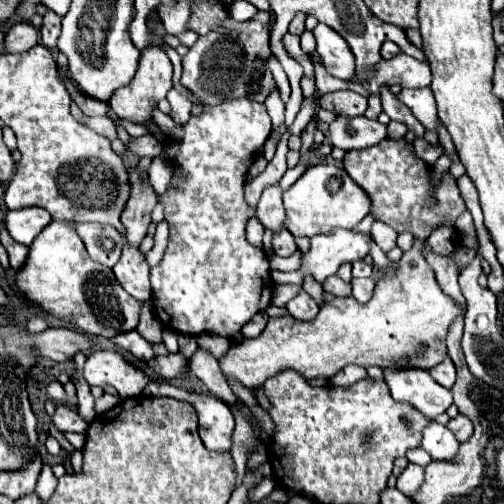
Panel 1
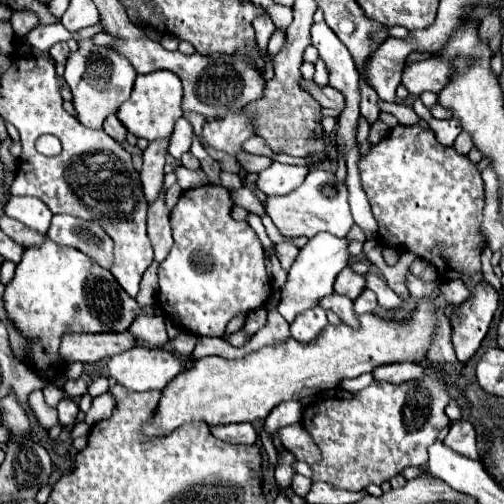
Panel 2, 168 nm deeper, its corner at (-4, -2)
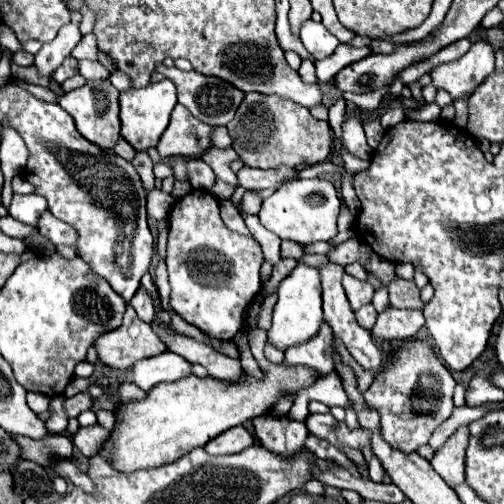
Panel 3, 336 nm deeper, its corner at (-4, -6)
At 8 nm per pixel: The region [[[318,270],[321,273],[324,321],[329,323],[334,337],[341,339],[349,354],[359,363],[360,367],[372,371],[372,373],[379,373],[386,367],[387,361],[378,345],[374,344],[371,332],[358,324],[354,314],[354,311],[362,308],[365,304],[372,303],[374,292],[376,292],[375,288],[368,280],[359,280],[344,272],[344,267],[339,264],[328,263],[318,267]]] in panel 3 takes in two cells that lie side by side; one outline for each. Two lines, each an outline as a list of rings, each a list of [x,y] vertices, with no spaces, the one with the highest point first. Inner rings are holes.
[[[328,263],[318,267],[319,273],[321,273],[322,283],[322,309],[324,312],[324,321],[331,326],[334,337],[340,338],[343,345],[347,348],[349,354],[353,356],[360,367],[365,370],[372,371],[372,373],[379,373],[384,367],[386,367],[386,359],[378,348],[378,345],[374,344],[372,334],[369,330],[360,326],[357,322],[354,311],[351,308],[350,302],[345,295],[345,291],[342,286],[342,277],[344,274],[344,267],[339,264]]]
[[[347,272],[343,274],[342,286],[353,311],[372,303],[374,292],[376,292],[368,280],[359,280]]]

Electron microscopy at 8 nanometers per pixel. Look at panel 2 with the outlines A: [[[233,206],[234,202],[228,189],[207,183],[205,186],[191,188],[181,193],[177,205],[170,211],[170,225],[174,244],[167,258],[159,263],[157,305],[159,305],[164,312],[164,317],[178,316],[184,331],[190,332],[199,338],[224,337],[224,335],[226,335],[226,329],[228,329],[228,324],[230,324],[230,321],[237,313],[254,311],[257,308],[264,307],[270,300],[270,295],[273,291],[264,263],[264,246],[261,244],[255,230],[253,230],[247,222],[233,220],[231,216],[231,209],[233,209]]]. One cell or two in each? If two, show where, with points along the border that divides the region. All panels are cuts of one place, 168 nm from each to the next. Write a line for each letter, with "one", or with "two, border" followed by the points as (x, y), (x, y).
A: one

